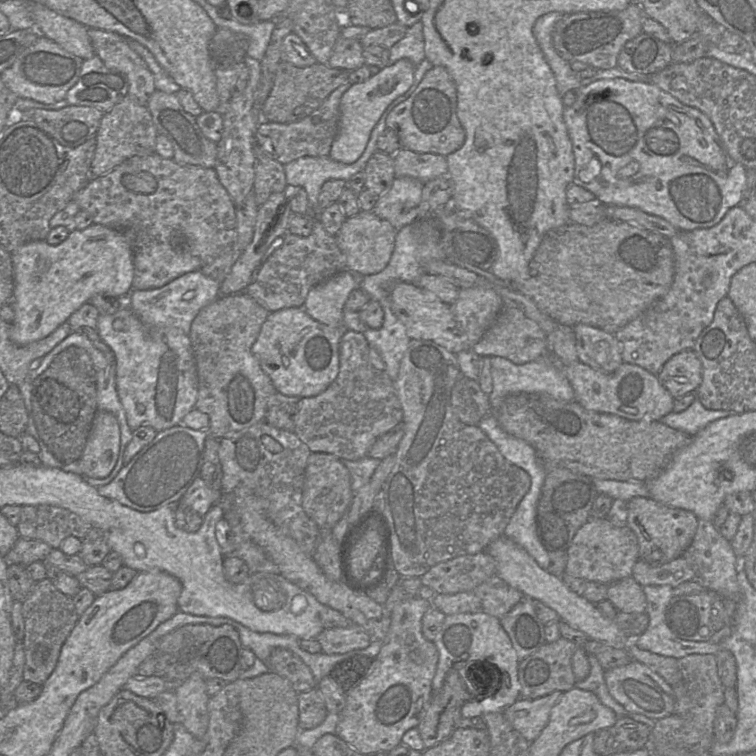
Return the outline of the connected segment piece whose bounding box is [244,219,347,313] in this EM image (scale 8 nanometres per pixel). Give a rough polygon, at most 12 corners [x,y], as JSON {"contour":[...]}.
{"contour":[[316,219],[285,235],[244,292],[270,313],[302,308],[346,258]]}

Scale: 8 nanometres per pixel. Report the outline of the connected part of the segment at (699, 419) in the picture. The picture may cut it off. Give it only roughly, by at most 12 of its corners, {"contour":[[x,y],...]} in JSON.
{"contour":[[696,398],[659,421],[689,436],[737,413],[707,409]]}

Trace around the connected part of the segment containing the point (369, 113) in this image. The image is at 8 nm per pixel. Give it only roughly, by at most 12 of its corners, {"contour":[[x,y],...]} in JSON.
{"contour":[[400,59],[352,84],[339,107],[330,157],[352,164],[415,66]]}

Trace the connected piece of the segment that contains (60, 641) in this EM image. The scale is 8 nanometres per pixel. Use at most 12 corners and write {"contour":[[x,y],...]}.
{"contour":[[49,579],[23,601],[23,680],[43,685],[78,621]]}

